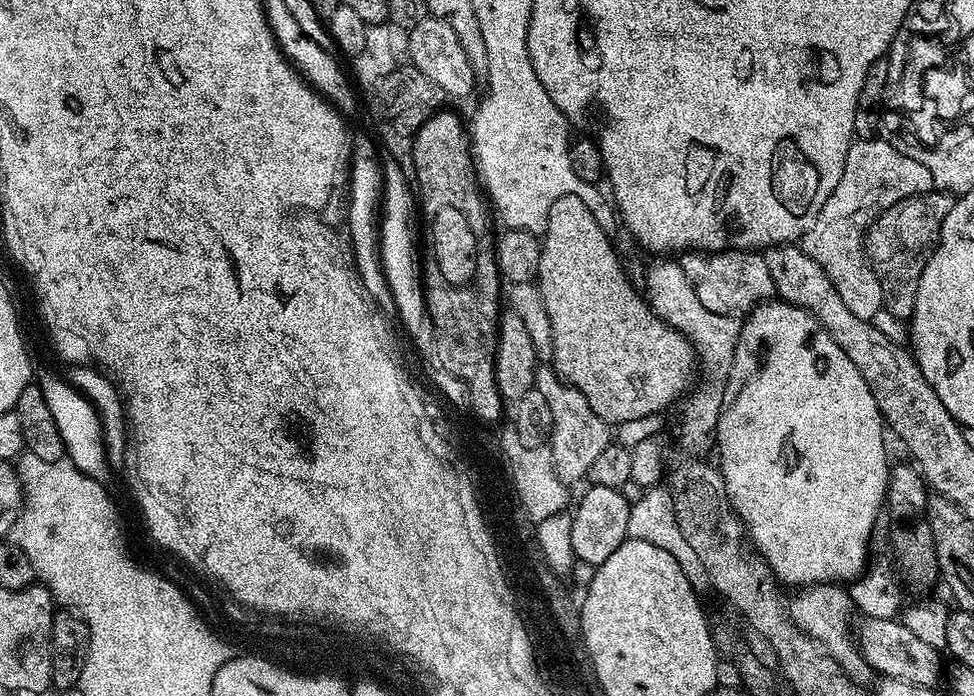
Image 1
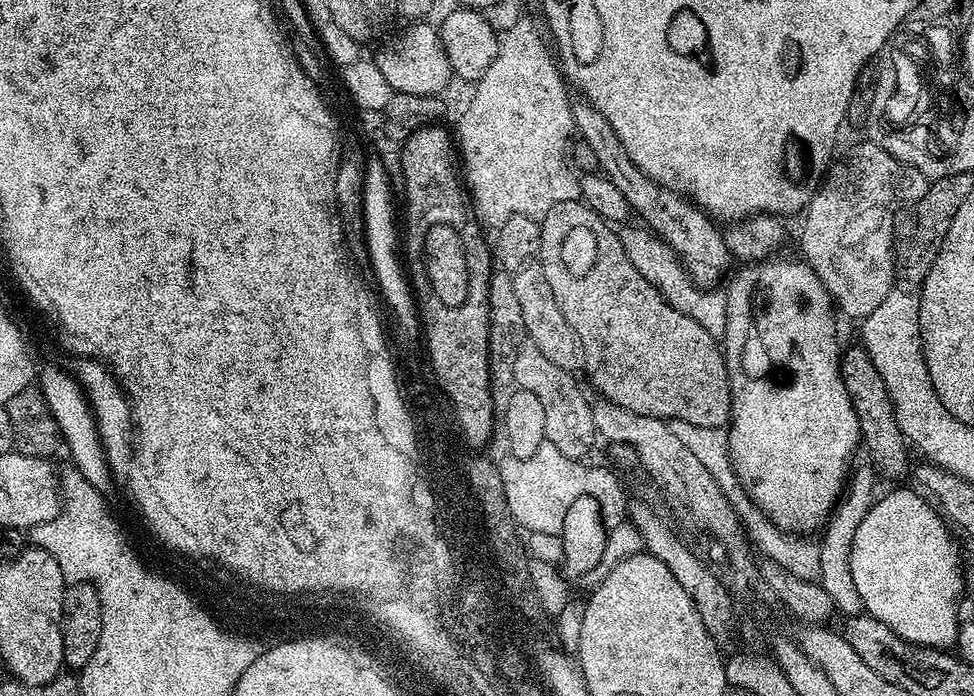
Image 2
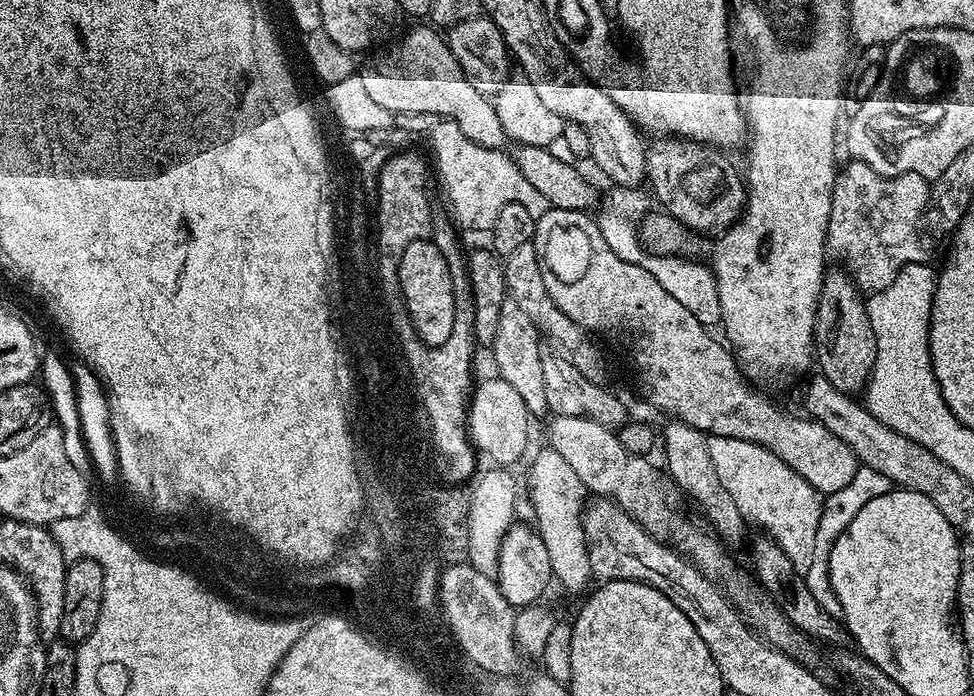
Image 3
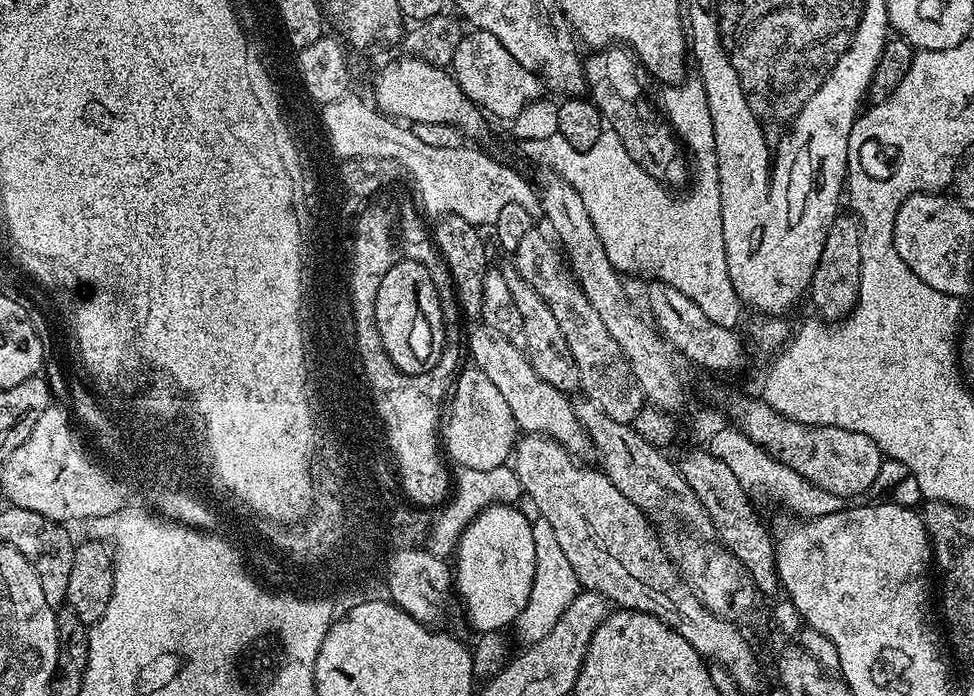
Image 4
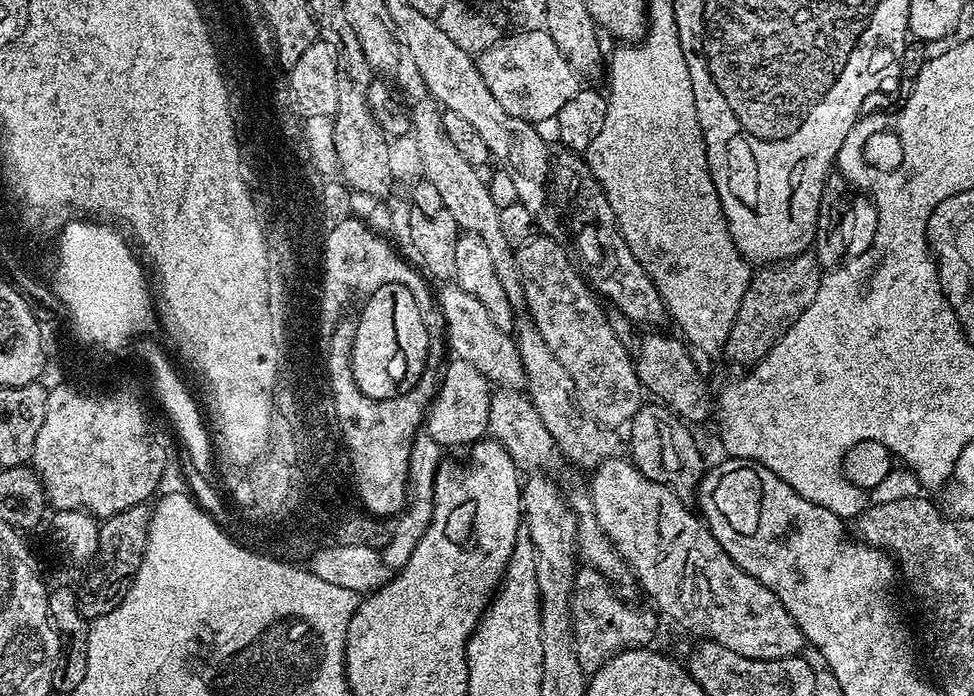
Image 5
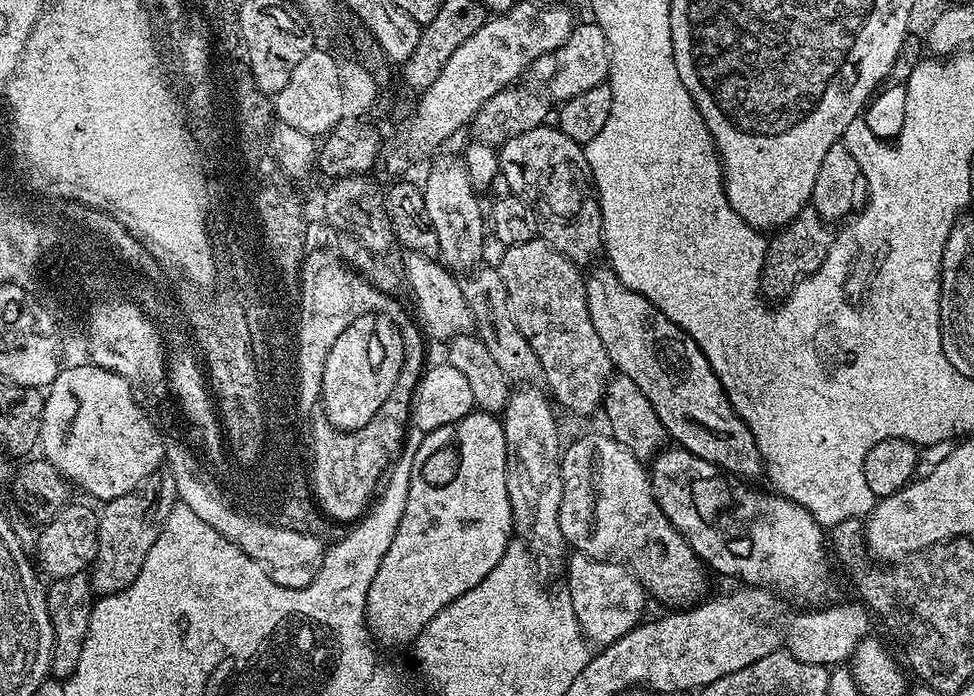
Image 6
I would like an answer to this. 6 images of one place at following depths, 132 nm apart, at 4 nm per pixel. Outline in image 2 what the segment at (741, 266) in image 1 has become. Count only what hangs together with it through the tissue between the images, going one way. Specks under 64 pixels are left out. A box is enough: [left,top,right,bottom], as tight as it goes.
[572,103,734,289]

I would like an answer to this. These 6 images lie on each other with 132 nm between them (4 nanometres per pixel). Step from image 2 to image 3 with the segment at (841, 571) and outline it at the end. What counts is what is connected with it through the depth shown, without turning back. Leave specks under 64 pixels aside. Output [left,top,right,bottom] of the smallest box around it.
[804,465,892,613]

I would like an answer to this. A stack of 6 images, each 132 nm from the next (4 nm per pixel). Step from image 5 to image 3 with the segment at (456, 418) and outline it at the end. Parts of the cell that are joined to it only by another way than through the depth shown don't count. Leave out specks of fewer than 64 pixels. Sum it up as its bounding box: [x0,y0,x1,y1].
[468,378,530,466]

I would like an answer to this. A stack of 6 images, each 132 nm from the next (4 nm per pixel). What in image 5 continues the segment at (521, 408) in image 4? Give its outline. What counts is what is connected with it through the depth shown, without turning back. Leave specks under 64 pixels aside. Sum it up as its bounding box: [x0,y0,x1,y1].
[438,282,525,390]

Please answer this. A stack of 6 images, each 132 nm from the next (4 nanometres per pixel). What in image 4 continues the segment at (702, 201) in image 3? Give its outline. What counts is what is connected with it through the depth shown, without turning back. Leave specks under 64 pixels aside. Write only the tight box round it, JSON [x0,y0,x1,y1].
[582,46,690,185]

